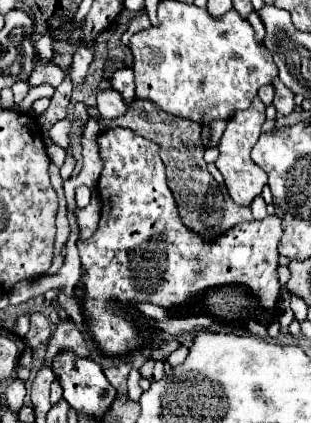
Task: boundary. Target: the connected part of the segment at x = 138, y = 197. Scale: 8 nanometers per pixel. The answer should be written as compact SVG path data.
M107 129L99 135L99 155L103 159L101 179L97 183L99 197L103 201L99 229L87 239L79 241L79 253L85 273L81 275L81 283L85 287L85 315L93 333L93 339L107 355L123 355L133 351L145 343L147 327L139 325L129 317L131 301L149 301L159 307L173 307L185 303L191 295L204 292L210 288L224 285L239 285L255 295L263 309L273 313L279 281L277 281L277 245L283 235L281 219L277 215L269 215L263 221L239 223L221 235L213 243L205 243L199 235L191 233L179 219L175 199L165 183L165 165L159 159L159 145L149 141L129 129Z

